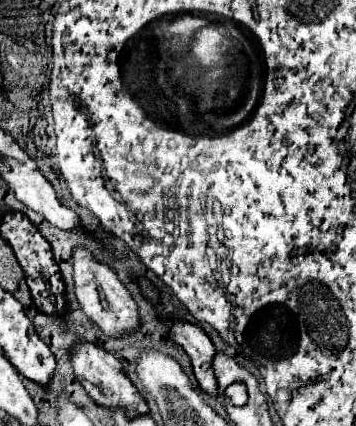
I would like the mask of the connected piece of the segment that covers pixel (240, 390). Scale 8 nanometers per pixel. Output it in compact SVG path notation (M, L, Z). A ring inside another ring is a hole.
M232 384L232 386L228 386L228 390L226 390L226 396L228 396L228 398L232 398L232 404L236 404L236 406L242 406L242 404L246 404L246 400L248 400L244 384L236 384L236 386Z

